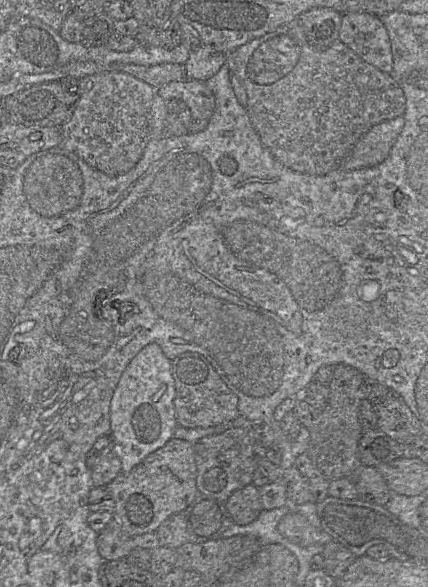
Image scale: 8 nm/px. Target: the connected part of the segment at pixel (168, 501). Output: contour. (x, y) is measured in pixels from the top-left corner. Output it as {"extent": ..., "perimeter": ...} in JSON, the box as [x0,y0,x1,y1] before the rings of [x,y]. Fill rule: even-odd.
{"extent":[106,438,198,535],"perimeter":[[[172,438],[134,469],[120,473],[106,488],[115,501],[113,517],[127,535],[155,533],[167,518],[184,513],[198,495],[194,444]]]}

